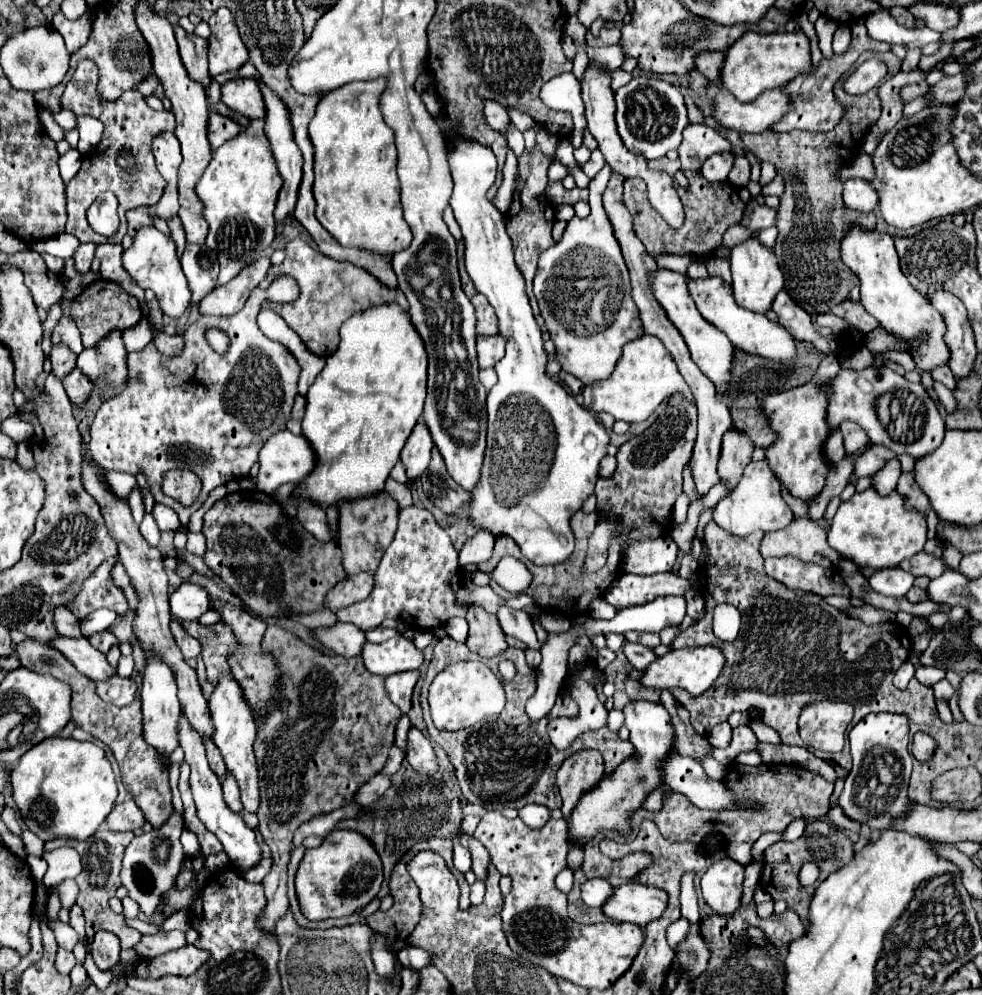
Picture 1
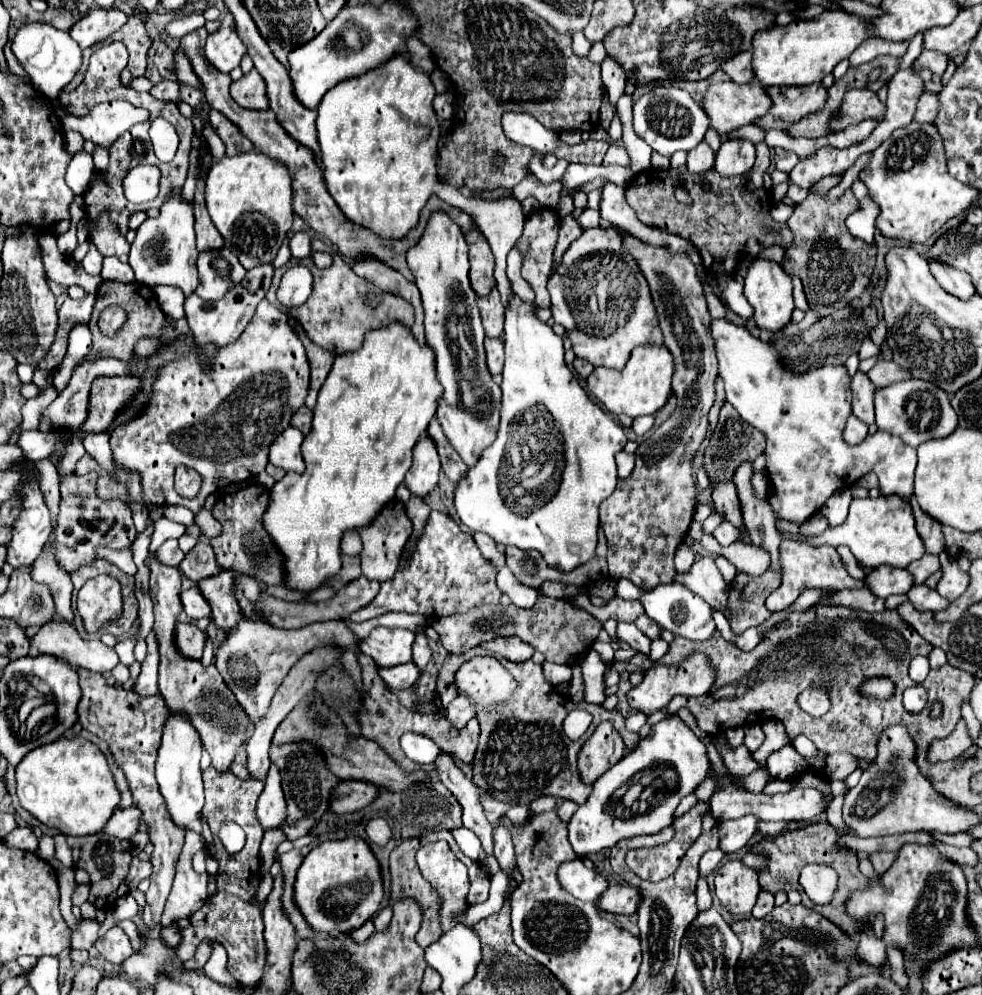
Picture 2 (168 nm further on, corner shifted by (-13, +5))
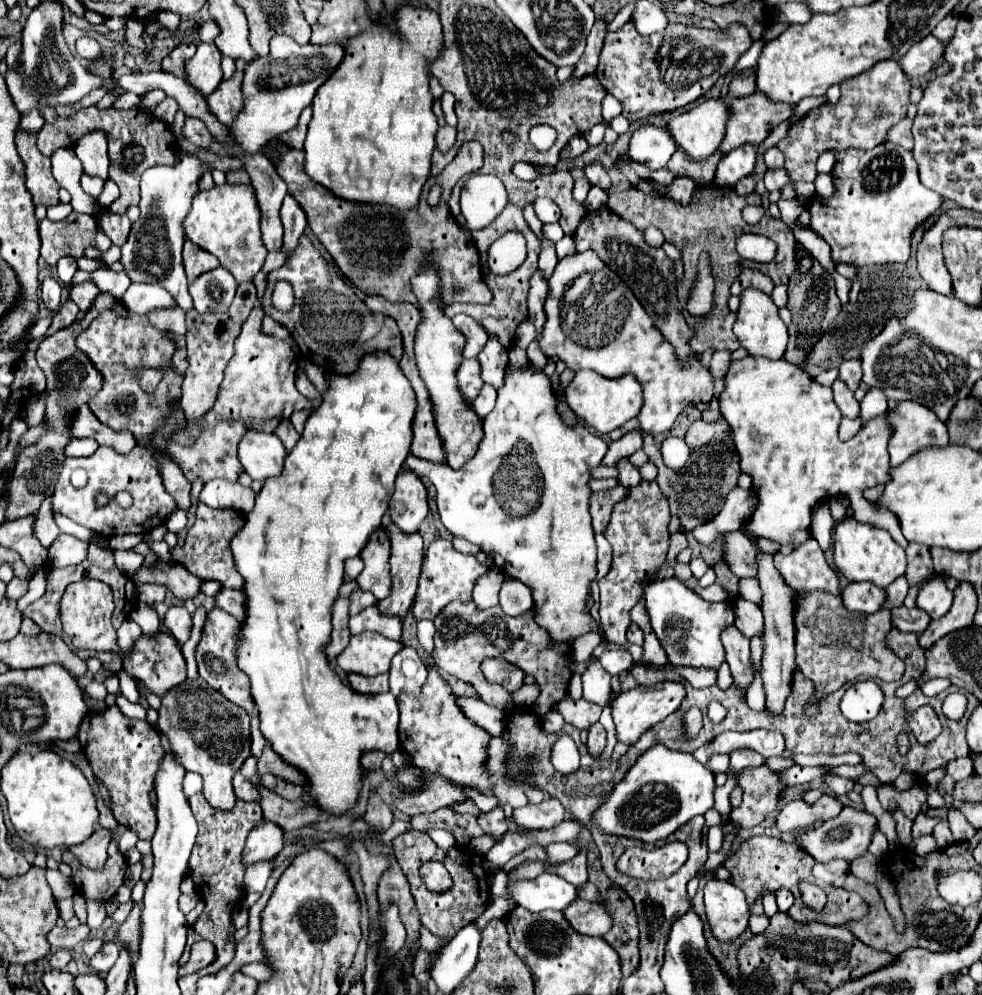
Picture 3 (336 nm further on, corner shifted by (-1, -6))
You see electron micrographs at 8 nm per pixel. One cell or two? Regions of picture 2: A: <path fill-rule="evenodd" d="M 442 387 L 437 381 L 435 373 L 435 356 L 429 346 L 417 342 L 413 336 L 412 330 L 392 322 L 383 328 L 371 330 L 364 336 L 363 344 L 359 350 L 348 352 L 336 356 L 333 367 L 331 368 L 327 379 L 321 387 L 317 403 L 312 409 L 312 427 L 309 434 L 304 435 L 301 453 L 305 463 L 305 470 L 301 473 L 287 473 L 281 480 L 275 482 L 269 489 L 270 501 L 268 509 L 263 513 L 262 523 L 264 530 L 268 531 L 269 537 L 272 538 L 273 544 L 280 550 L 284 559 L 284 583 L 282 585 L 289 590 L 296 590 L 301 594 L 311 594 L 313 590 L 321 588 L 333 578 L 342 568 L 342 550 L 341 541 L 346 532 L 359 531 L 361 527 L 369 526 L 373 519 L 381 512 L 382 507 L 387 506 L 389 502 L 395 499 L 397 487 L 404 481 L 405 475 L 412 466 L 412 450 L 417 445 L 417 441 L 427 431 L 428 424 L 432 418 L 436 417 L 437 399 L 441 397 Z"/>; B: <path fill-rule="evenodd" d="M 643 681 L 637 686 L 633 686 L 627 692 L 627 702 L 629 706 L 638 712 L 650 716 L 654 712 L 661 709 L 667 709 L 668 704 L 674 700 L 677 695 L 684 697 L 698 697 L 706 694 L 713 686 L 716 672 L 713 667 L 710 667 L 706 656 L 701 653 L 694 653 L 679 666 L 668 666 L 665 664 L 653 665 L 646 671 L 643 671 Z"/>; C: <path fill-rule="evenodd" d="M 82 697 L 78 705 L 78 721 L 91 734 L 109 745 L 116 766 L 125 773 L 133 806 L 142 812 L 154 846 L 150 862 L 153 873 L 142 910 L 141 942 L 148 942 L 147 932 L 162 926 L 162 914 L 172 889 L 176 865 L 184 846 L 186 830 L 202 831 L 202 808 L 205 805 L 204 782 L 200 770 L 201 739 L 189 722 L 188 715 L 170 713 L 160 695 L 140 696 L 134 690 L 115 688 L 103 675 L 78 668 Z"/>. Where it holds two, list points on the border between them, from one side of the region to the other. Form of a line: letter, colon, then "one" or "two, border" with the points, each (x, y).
A: one
B: one
C: two, border (169, 712), (161, 730), (154, 774), (158, 792), (164, 800), (168, 814), (184, 831)

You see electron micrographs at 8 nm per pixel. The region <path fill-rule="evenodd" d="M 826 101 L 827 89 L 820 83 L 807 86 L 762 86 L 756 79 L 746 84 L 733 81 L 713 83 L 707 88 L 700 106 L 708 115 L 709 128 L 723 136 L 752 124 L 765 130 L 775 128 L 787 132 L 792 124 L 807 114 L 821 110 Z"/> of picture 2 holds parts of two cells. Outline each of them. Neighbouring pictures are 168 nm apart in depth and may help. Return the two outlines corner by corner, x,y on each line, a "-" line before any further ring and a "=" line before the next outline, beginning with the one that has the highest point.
756,79
751,83
736,84
733,81
713,83
707,88
700,103
709,118
709,128
713,128
719,136
730,134
742,126
752,125
757,118
768,113
772,106
772,98
765,87
=
815,83
807,86
764,86
767,94
772,98
772,106
769,111
761,118
757,118
753,124
762,129
788,131
792,124
799,122
801,118
813,111
821,110
827,101
827,89
821,86
820,83

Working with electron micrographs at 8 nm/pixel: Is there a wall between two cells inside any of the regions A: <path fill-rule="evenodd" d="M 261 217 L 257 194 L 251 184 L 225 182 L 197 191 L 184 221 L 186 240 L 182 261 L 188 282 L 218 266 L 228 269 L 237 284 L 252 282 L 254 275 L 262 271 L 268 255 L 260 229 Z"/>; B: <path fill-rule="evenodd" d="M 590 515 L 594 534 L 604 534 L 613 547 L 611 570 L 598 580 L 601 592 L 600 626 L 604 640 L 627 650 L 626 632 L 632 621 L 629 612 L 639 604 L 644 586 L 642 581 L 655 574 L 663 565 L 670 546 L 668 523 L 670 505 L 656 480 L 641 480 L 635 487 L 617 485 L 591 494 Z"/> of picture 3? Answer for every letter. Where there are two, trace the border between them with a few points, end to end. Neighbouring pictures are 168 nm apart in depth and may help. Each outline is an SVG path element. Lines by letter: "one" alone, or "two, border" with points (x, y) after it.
A: two, border (186, 240), (192, 240), (200, 248), (210, 252), (220, 265)
B: two, border (630, 488), (627, 495), (612, 509), (604, 533)

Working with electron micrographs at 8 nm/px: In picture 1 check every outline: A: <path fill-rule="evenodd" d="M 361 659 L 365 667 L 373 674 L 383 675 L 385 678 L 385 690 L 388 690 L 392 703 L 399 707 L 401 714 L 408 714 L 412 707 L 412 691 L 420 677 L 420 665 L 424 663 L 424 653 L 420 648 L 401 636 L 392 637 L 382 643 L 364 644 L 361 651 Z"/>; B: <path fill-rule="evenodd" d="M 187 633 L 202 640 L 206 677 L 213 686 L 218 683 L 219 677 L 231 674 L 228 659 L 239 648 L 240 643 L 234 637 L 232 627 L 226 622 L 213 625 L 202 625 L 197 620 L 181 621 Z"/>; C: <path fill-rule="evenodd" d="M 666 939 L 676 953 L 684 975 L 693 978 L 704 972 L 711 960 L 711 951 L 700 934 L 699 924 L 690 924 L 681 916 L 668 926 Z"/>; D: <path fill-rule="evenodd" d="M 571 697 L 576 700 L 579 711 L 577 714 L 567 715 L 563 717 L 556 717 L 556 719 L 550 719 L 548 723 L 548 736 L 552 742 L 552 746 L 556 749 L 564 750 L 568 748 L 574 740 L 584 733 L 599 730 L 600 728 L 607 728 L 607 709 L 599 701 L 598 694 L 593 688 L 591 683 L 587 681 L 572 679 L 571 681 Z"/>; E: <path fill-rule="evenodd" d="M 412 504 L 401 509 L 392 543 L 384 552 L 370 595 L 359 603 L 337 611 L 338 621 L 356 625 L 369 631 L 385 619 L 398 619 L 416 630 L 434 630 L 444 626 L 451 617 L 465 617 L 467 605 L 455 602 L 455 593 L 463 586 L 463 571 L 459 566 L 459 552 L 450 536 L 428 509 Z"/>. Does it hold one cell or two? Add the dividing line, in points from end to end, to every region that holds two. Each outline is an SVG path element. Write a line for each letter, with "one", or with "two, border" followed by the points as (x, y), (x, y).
A: two, border (416, 670), (404, 670), (388, 674), (385, 678)
B: one
C: two, border (691, 924), (686, 937), (677, 947), (676, 952)
D: one
E: one

